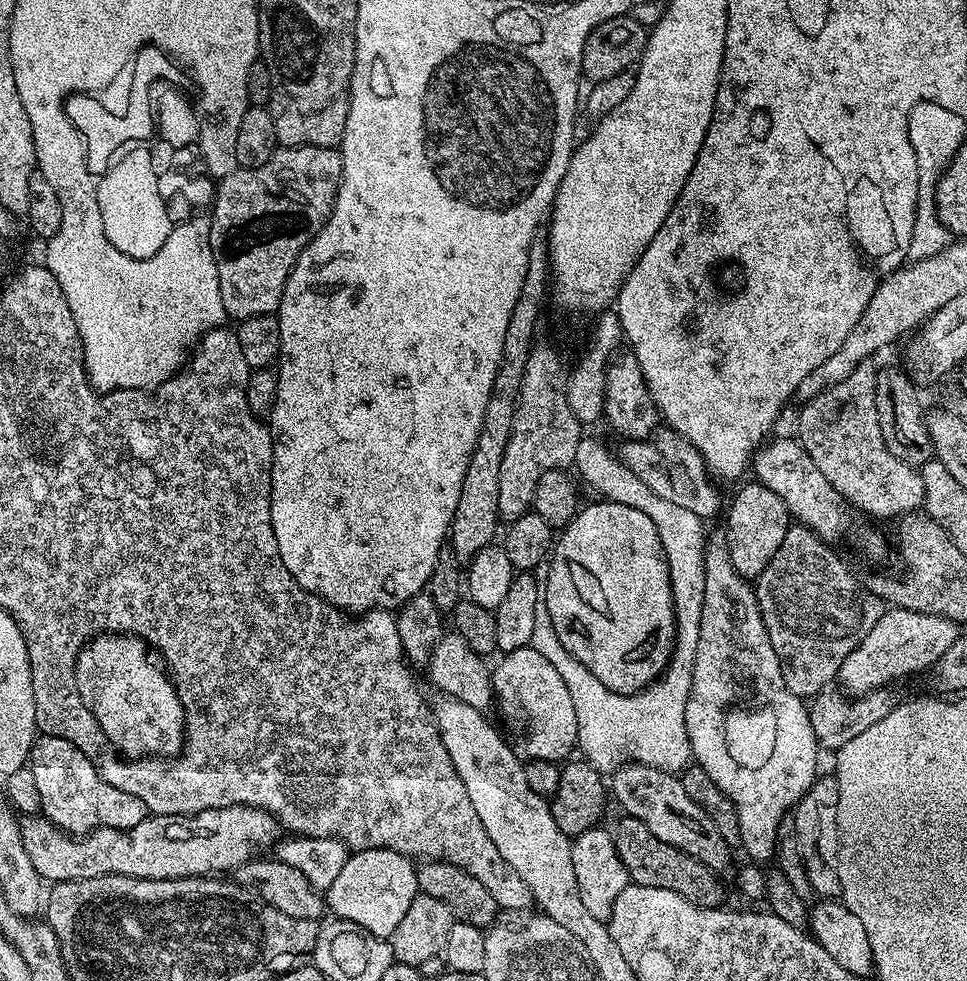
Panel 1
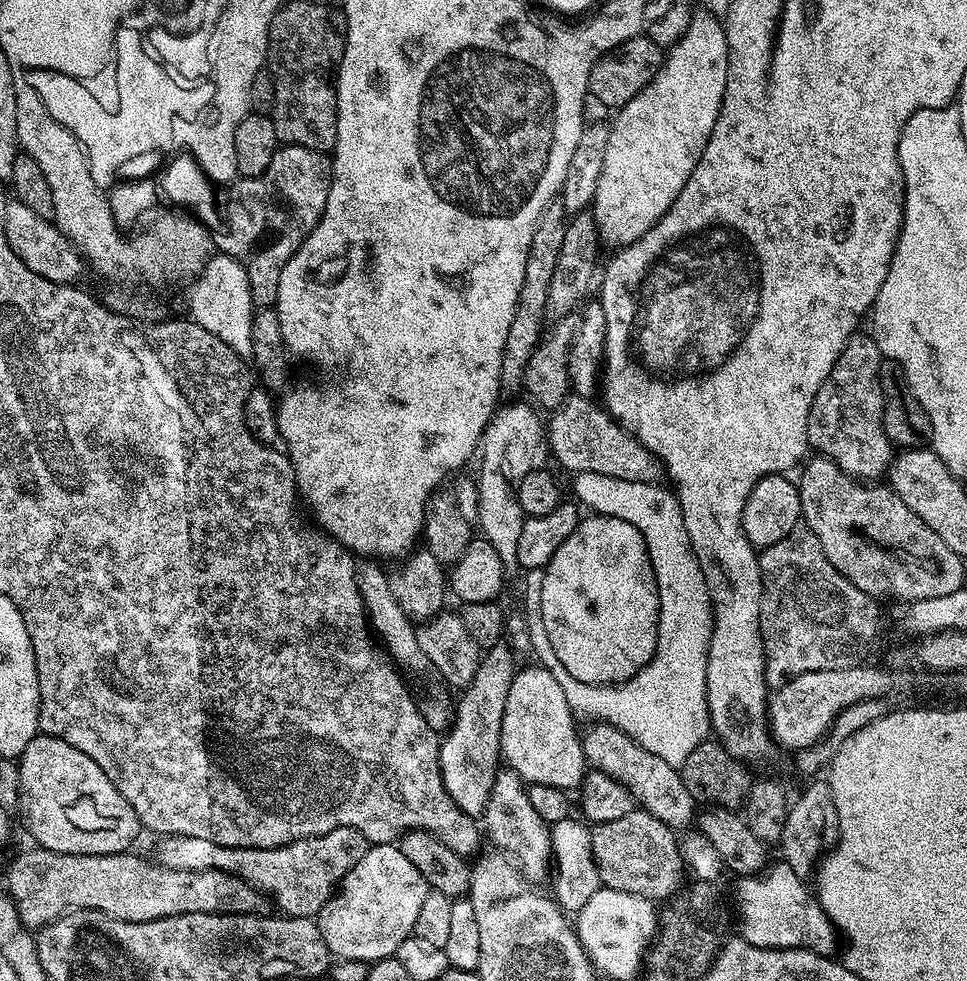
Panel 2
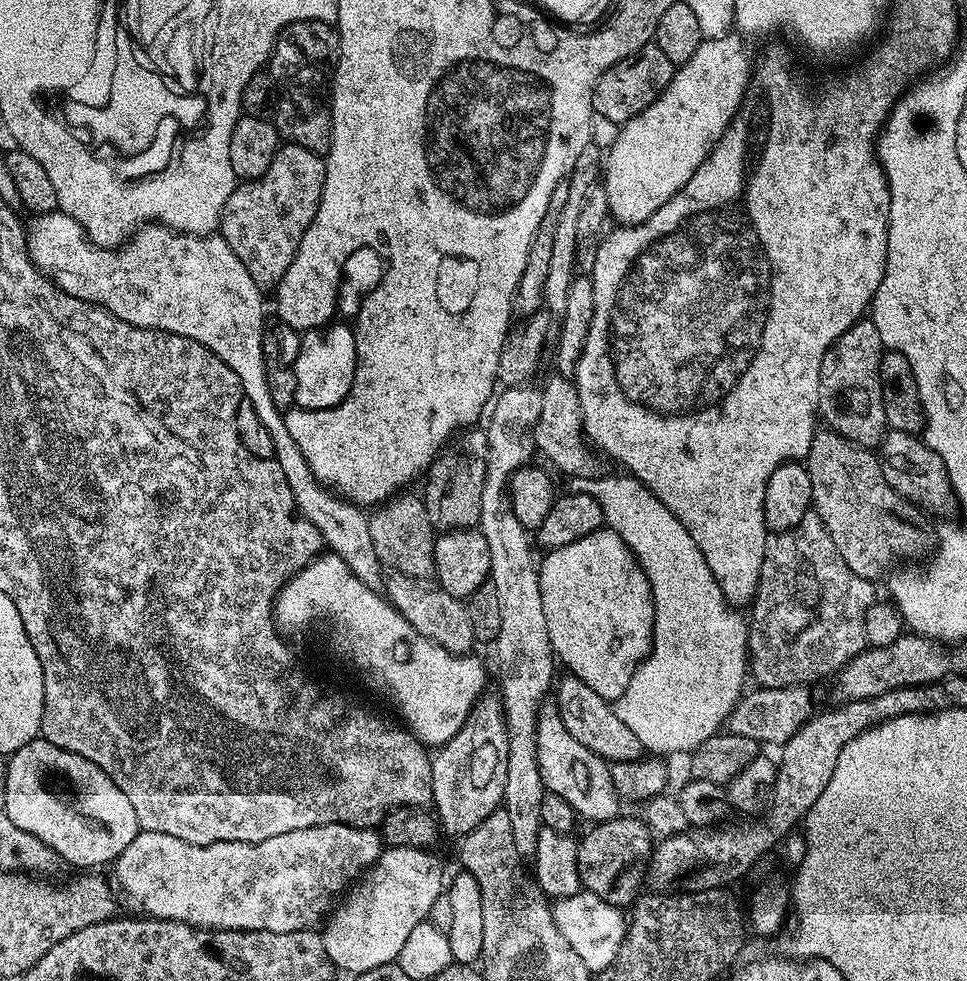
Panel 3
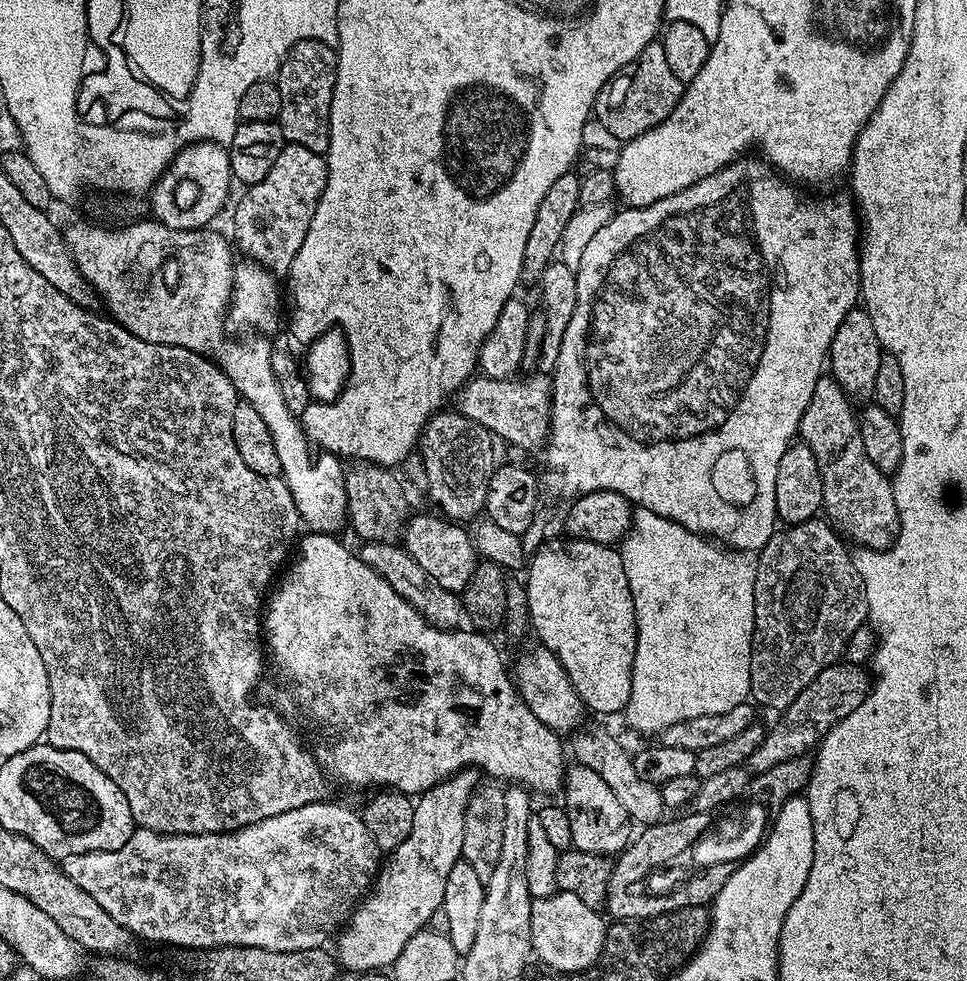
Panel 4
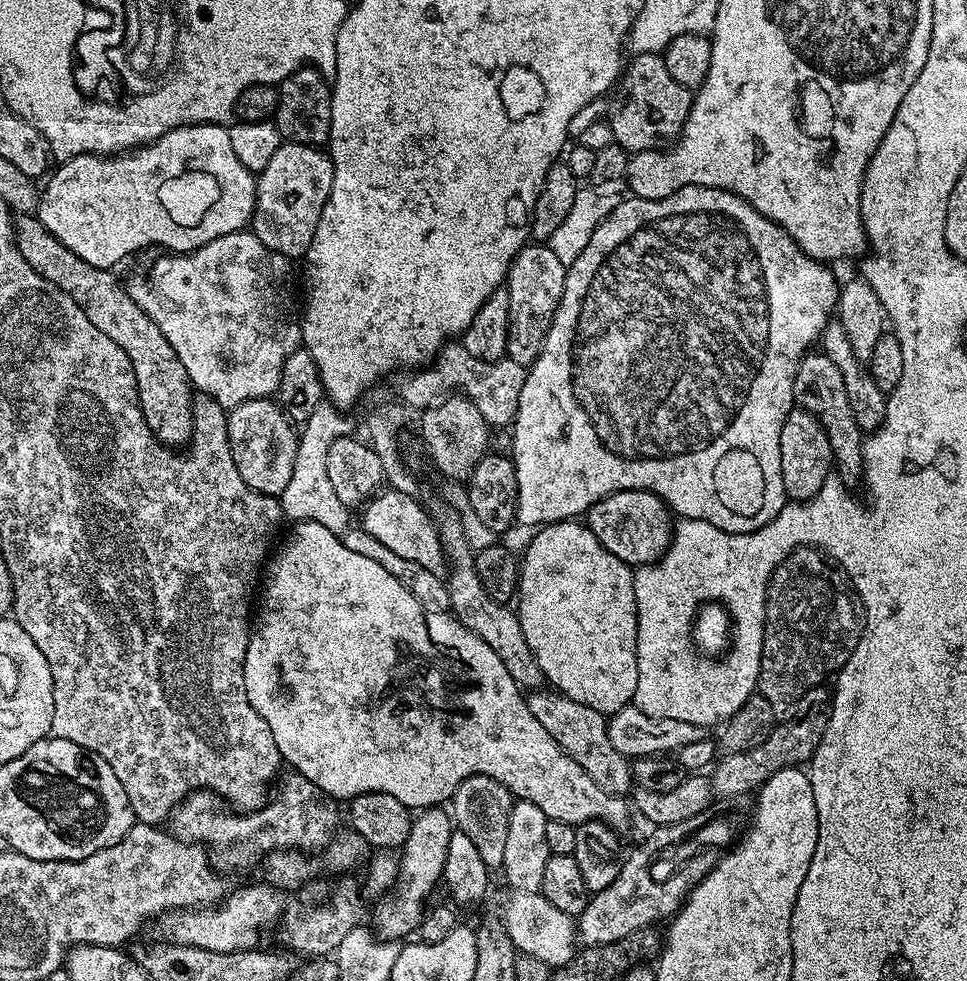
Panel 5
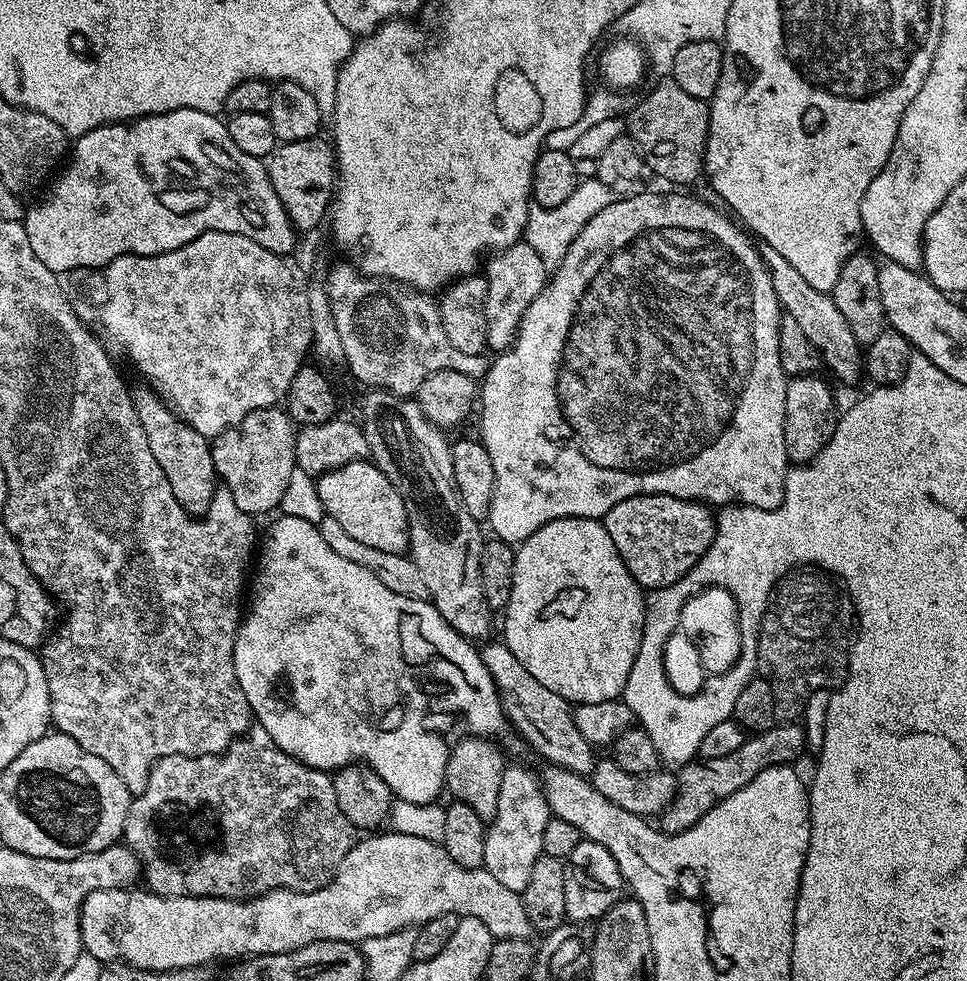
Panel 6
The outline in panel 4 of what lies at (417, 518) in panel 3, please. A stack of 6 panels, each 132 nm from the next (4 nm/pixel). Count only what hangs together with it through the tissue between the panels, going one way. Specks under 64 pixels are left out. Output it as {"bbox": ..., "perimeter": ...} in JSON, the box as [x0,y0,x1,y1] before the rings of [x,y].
{"bbox":[344,462,410,542],"perimeter":[[[356,462],[344,474],[346,502],[348,503],[348,524],[361,537],[361,541],[386,540],[396,542],[410,519],[408,496],[404,484],[395,476],[392,468],[382,468],[371,462]]]}

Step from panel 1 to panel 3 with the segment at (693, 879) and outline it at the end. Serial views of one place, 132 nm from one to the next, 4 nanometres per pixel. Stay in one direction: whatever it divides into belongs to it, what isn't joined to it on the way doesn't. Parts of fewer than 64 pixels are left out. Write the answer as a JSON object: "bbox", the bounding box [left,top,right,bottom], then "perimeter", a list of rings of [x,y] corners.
{"bbox":[576,814,653,909],"perimeter":[[[627,814],[615,820],[595,823],[589,828],[592,829],[584,837],[579,837],[576,845],[583,891],[598,894],[602,902],[610,902],[616,908],[627,909],[641,895],[640,883],[644,884],[646,880],[642,862],[652,855],[653,833],[643,819],[631,820]]]}

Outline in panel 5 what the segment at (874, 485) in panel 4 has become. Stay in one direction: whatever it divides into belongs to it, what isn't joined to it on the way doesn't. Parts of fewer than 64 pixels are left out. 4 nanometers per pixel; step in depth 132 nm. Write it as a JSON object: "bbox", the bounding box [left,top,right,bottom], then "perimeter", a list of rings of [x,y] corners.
{"bbox":[792,351,864,478],"perimeter":[[[809,351],[800,360],[796,371],[792,398],[795,407],[813,412],[822,430],[826,430],[826,438],[830,438],[832,447],[832,463],[835,471],[844,478],[859,477],[864,462],[862,429],[856,425],[854,410],[850,410],[850,401],[846,399],[846,382],[842,378],[842,370],[838,370],[838,366],[834,366],[834,362],[830,362],[830,358],[826,358],[823,352]]]}

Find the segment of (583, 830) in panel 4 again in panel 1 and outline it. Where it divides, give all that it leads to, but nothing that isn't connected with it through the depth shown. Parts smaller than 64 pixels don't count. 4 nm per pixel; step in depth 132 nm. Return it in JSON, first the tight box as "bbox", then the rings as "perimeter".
{"bbox":[491,646,578,761],"perimeter":[[[530,646],[505,652],[499,658],[496,668],[494,664],[491,669],[494,704],[497,709],[500,707],[503,727],[516,755],[525,761],[567,761],[573,755],[571,752],[575,753],[578,748],[578,718],[574,714],[570,690],[566,690],[566,682],[562,682],[562,674],[554,670],[550,658],[542,658],[542,654]]]}

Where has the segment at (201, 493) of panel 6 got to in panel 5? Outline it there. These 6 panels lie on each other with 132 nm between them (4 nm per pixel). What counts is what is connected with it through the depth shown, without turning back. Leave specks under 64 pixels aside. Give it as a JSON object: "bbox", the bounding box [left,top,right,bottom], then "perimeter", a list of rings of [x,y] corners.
{"bbox":[14,215,194,446],"perimeter":[[[17,215],[14,227],[16,229],[16,245],[18,250],[22,250],[22,258],[26,258],[26,262],[30,262],[30,266],[34,266],[34,270],[38,270],[38,274],[42,274],[42,278],[46,278],[46,282],[54,282],[54,286],[58,286],[58,290],[62,290],[62,294],[70,294],[70,298],[74,298],[74,302],[78,302],[82,314],[86,314],[86,318],[90,318],[90,322],[94,322],[94,326],[98,326],[98,330],[102,330],[102,334],[106,334],[106,338],[118,342],[118,346],[122,346],[122,350],[126,352],[126,358],[130,358],[130,366],[134,370],[136,389],[140,399],[140,409],[146,418],[146,426],[151,430],[153,436],[165,446],[187,445],[188,441],[192,439],[194,389],[186,374],[186,366],[182,366],[178,354],[174,354],[174,346],[170,346],[170,342],[166,342],[162,330],[158,330],[156,323],[128,297],[125,285],[118,284],[113,271],[90,266],[90,262],[82,262],[82,258],[78,258],[73,252],[66,250],[66,246],[62,246],[62,242],[58,242],[58,238],[54,238],[54,234],[50,234],[50,230],[46,230],[46,226],[42,226],[39,215]]]}

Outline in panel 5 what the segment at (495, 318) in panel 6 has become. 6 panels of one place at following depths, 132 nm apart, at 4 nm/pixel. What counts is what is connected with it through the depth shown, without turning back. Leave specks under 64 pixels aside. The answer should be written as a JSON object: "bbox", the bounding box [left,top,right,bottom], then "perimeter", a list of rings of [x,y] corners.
{"bbox":[506,242,568,366],"perimeter":[[[529,242],[515,256],[508,267],[506,291],[508,294],[508,337],[506,356],[525,366],[538,359],[546,334],[552,325],[558,302],[566,282],[568,269],[559,260],[558,254],[544,242]]]}

